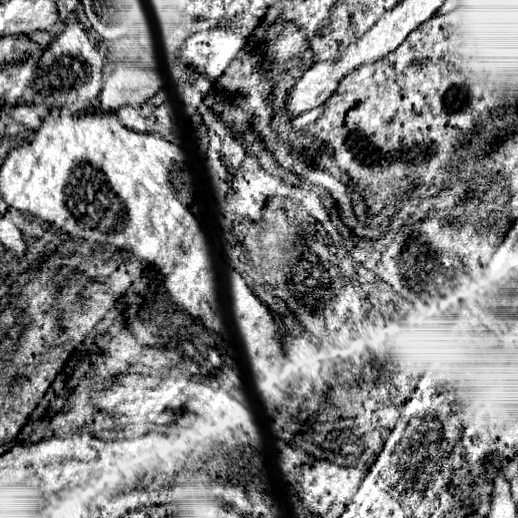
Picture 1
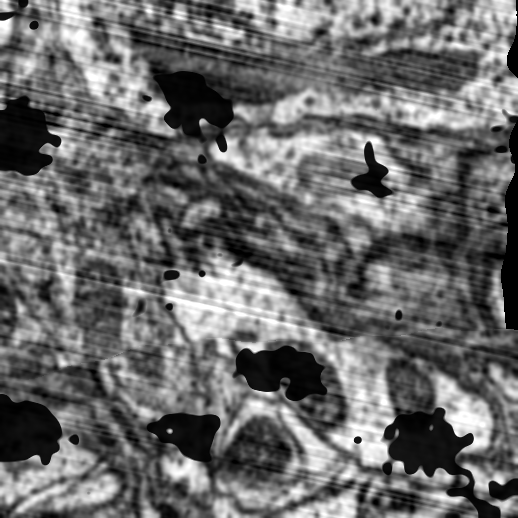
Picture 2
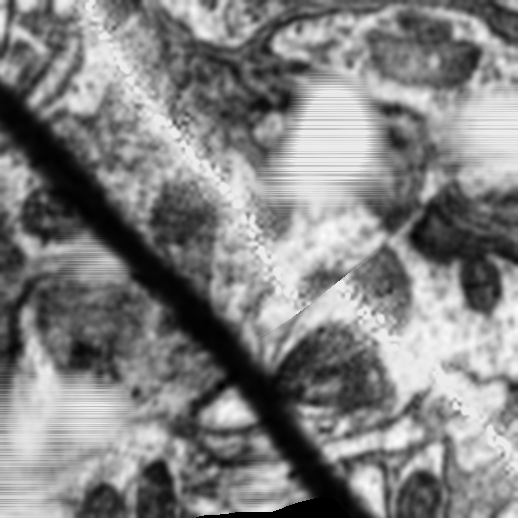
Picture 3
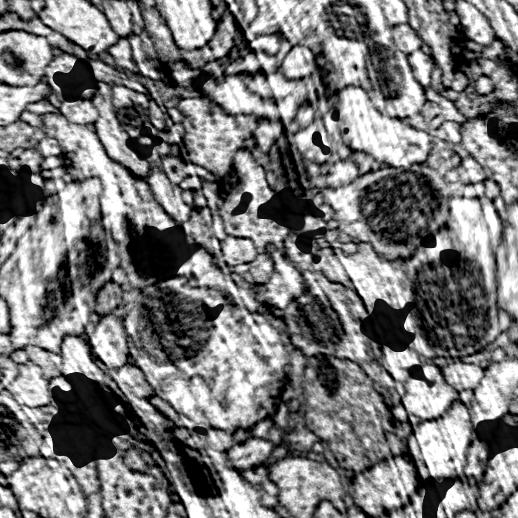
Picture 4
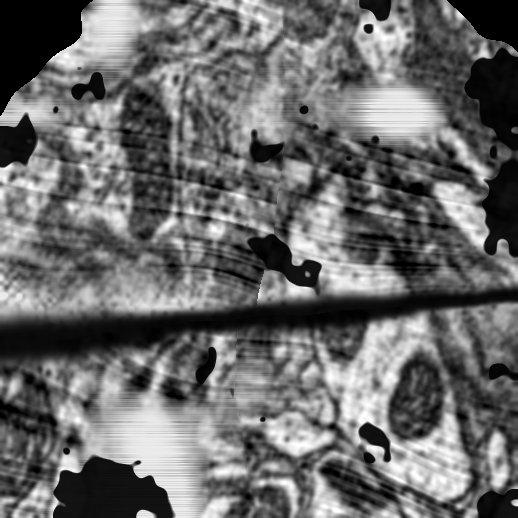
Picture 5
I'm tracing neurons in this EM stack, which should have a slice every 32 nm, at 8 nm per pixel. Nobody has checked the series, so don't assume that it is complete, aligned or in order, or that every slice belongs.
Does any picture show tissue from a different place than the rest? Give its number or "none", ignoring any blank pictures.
4

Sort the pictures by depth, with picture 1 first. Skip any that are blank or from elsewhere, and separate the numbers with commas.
1, 5, 2, 3

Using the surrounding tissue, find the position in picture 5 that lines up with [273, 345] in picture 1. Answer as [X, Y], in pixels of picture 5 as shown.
[302, 196]

